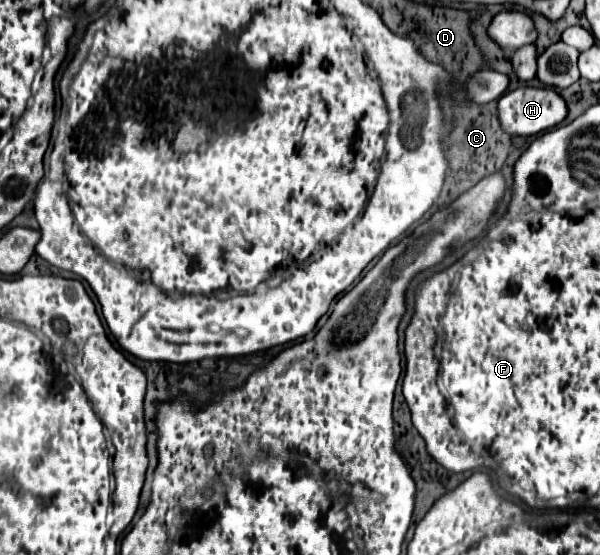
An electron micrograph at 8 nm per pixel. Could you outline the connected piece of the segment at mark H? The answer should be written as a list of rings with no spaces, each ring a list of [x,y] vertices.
[[[516,88],[498,100],[500,128],[510,136],[536,136],[560,124],[566,118],[566,112],[566,102],[550,88]]]

